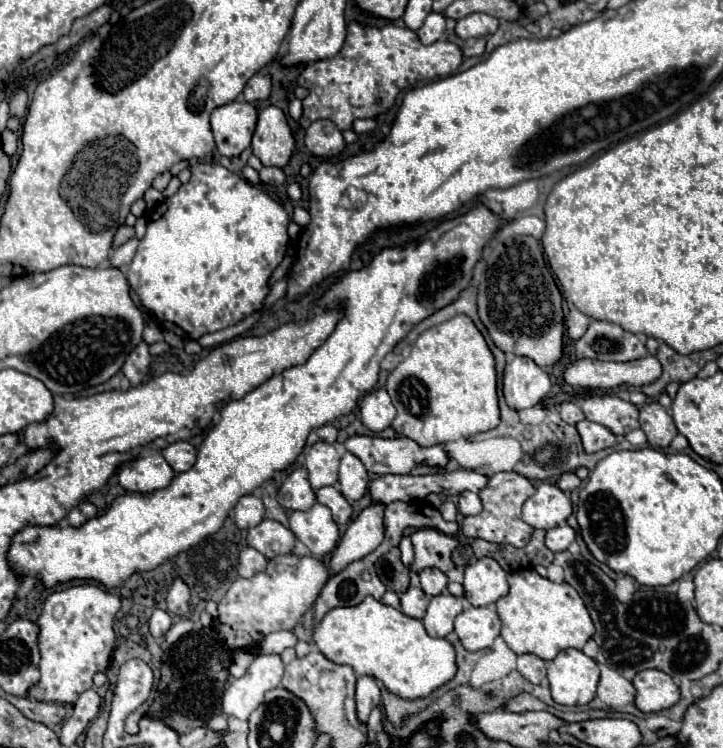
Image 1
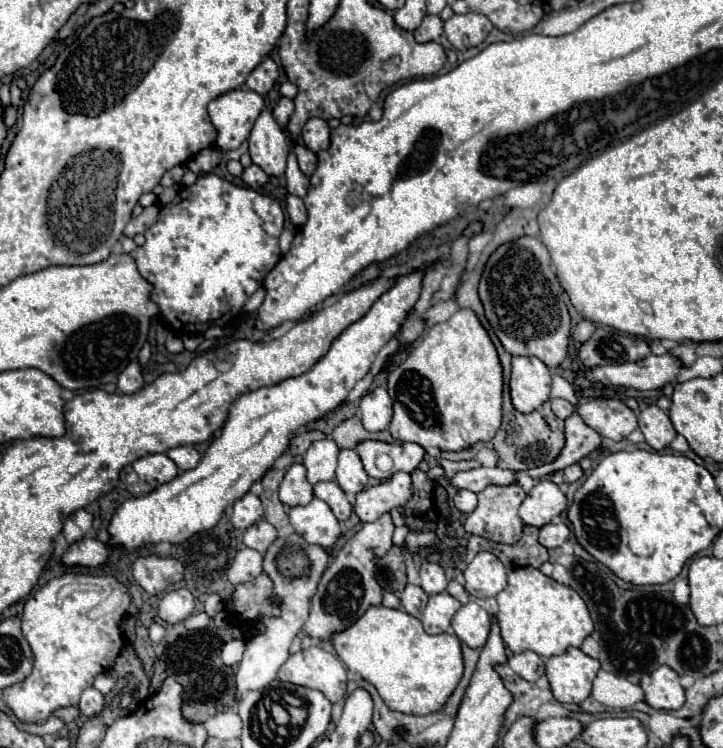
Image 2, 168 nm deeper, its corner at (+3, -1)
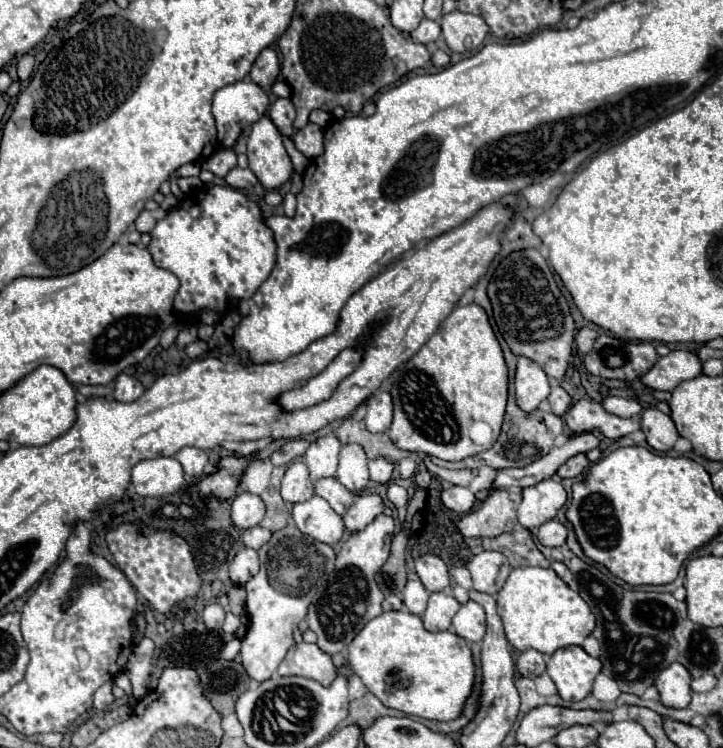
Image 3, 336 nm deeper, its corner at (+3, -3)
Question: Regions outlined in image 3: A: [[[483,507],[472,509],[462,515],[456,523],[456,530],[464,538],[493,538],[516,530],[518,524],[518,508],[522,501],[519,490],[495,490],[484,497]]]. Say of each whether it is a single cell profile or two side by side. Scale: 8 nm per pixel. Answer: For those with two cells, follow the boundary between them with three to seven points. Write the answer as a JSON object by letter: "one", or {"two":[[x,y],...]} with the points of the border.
{"A":"one"}

